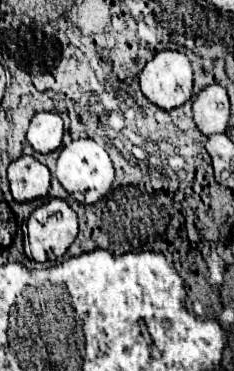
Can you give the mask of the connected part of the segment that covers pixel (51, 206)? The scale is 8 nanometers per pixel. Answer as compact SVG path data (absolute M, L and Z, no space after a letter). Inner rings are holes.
M52 198L46 204L38 206L30 214L30 218L28 218L28 238L30 238L30 244L26 246L26 256L30 260L36 260L36 262L54 262L68 250L68 246L74 242L76 234L78 234L76 212L68 206L66 200Z

